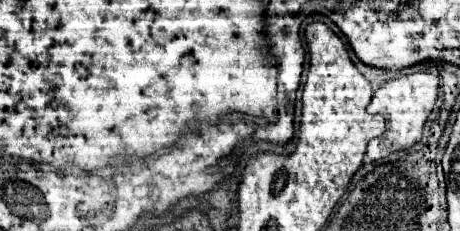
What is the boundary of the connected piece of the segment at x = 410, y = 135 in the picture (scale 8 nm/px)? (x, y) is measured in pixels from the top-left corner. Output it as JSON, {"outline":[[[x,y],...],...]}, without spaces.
{"outline":[[[418,71],[418,73],[396,77],[374,93],[374,97],[368,105],[368,113],[384,115],[386,131],[378,139],[372,139],[368,143],[368,151],[366,151],[368,161],[376,163],[390,153],[410,149],[414,143],[418,143],[422,139],[424,123],[428,121],[428,115],[432,113],[434,103],[438,99],[438,81],[440,81],[440,77],[436,73]]]}

